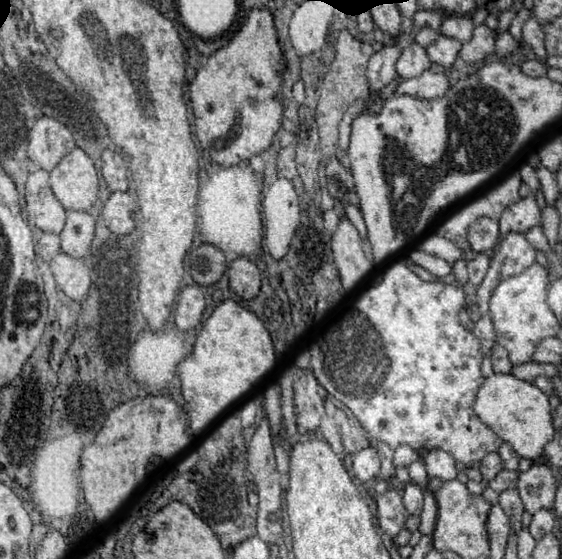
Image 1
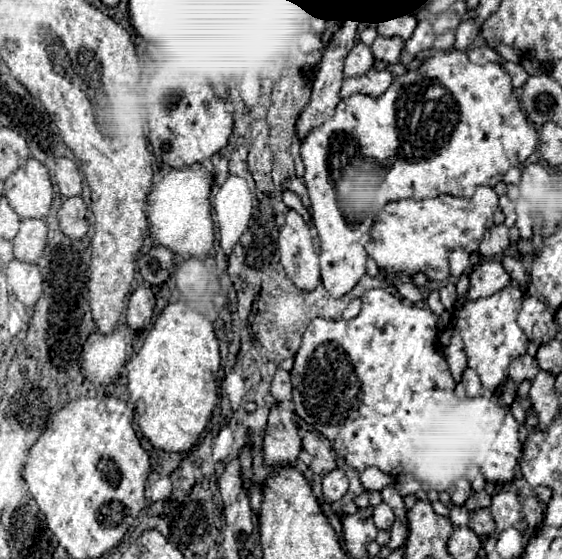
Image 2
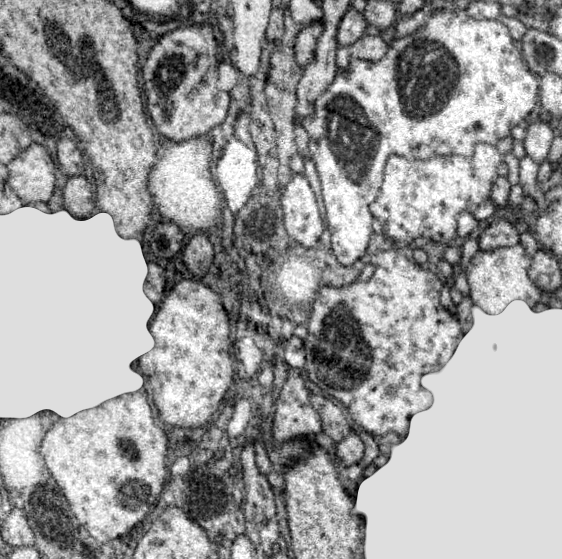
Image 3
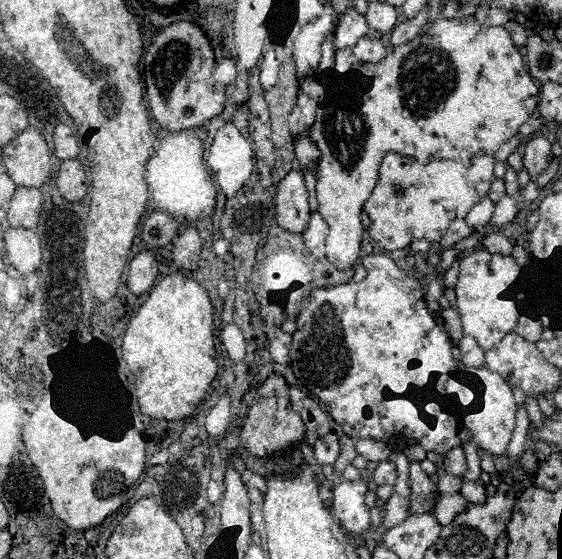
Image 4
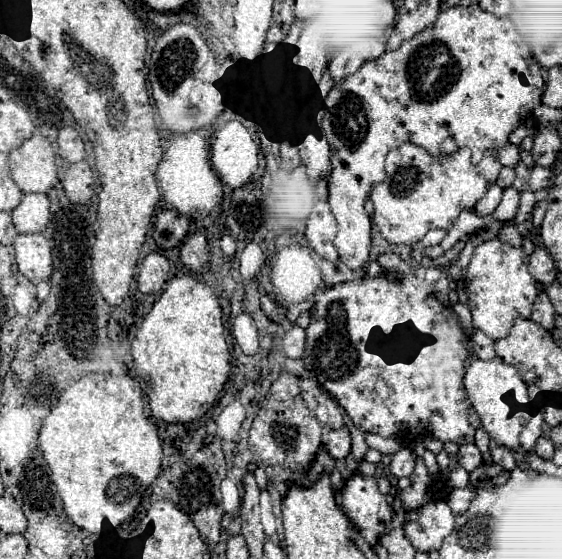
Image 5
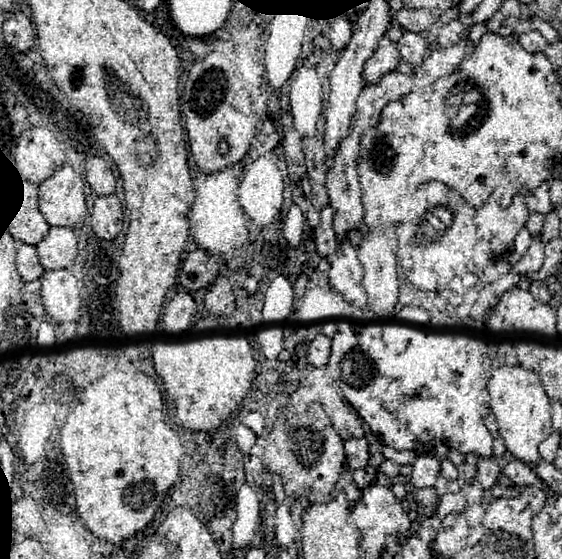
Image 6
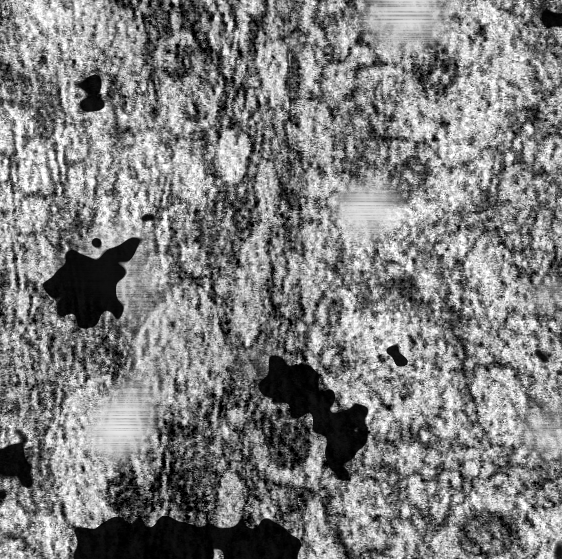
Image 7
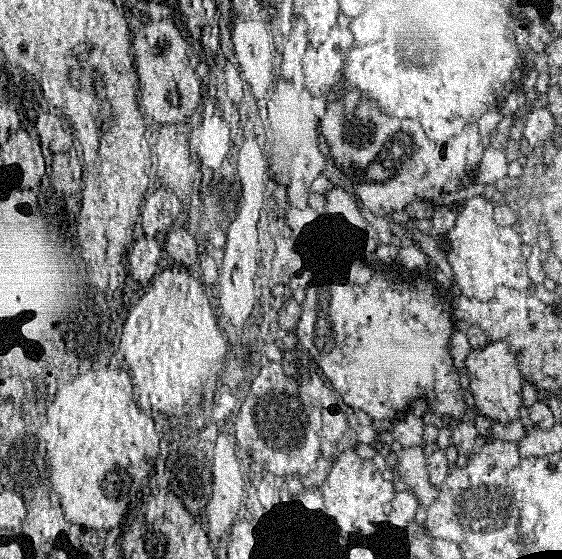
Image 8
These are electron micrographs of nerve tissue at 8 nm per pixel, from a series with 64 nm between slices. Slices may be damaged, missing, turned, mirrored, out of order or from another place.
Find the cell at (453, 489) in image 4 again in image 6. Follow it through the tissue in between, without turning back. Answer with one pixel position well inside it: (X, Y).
(473, 492)

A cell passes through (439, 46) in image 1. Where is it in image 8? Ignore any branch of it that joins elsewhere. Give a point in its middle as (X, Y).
(353, 2)

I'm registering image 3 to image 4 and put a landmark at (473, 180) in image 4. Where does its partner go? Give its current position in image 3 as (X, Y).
(479, 173)

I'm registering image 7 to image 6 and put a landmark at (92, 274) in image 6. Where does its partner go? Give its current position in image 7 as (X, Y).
(66, 238)

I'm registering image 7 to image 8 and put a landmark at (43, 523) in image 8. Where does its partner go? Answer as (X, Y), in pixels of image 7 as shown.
(45, 532)

